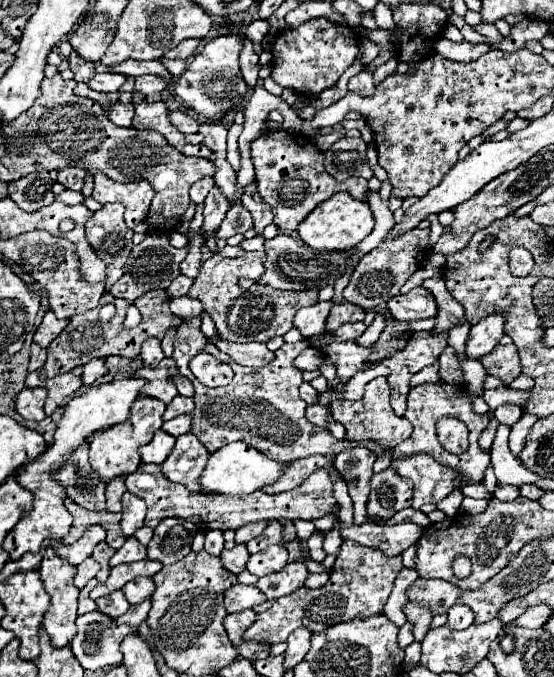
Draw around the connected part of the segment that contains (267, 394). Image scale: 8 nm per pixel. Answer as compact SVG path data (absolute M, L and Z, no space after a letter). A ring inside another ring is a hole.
M200 319L184 321L180 325L172 357L180 369L180 375L188 377L196 389L196 393L194 393L196 409L192 413L192 433L202 441L202 445L210 453L218 451L220 447L224 447L232 441L244 441L244 443L252 445L254 449L258 449L260 453L264 453L266 457L280 461L280 463L290 463L294 459L300 459L306 455L316 455L316 453L320 453L320 455L340 453L352 445L364 445L364 447L372 449L376 455L382 451L390 451L376 443L350 443L348 439L338 441L330 435L330 431L308 423L308 419L304 417L306 403L298 397L298 387L302 383L302 371L294 365L294 359L306 347L308 347L308 341L298 341L294 345L286 343L284 347L280 347L276 351L276 359L272 363L268 363L266 367L256 371L256 369L234 363L226 353L222 353L216 345L212 345L206 339L206 335L200 331ZM200 351L210 353L216 359L228 363L234 371L232 383L228 383L224 387L202 385L188 367L190 359L194 355L198 355Z

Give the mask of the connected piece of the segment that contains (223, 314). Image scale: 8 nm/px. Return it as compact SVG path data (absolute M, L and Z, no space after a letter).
M264 251L246 253L238 259L226 259L222 255L212 255L202 263L202 271L194 279L188 295L202 301L206 313L216 323L218 335L224 341L268 341L272 337L284 335L292 329L292 319L296 311L304 305L314 305L318 291L278 291L268 285L254 283L250 289L238 285L240 277L262 277L264 275Z

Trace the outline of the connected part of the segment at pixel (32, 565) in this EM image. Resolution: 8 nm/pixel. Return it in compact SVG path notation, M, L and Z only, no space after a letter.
M42 551L40 553L26 553L22 559L18 559L16 571L34 571L40 567L40 559L42 559Z

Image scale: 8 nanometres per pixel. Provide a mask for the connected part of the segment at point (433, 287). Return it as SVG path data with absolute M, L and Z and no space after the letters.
M442 277L426 279L422 285L436 295L436 303L438 303L436 325L434 325L432 331L444 331L444 329L452 329L458 323L466 323L464 307L446 291Z

